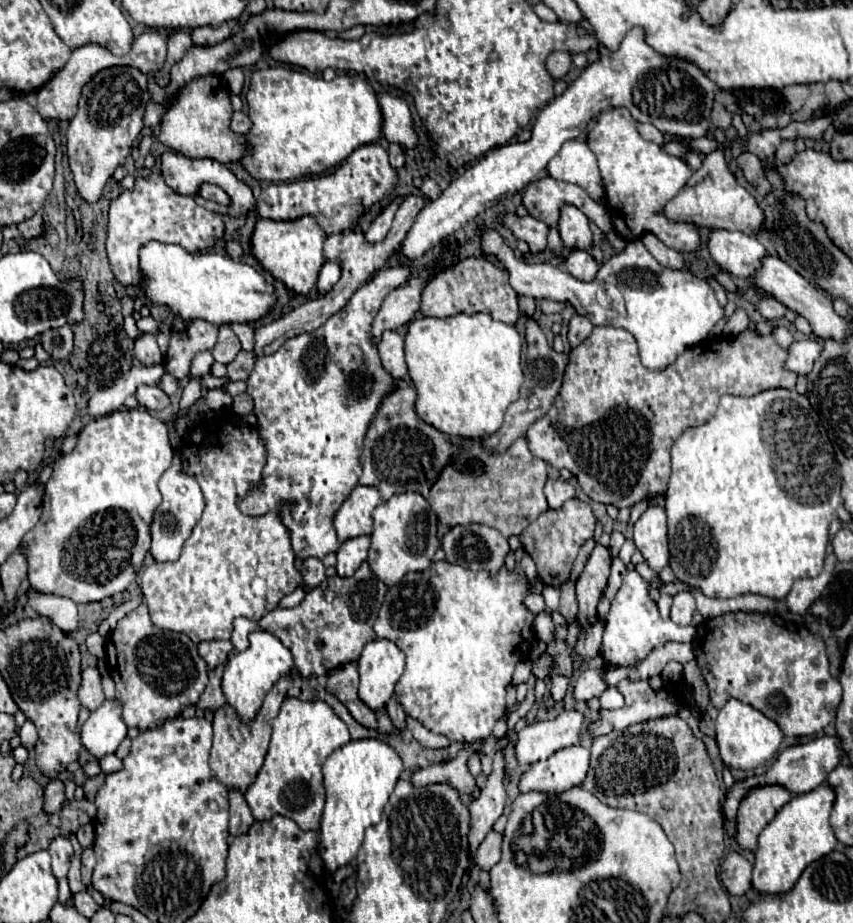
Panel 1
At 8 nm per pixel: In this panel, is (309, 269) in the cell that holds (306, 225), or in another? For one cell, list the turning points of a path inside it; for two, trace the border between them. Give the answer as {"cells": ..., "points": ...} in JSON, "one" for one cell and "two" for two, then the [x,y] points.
{"cells":"one","points":[[315,231]]}

